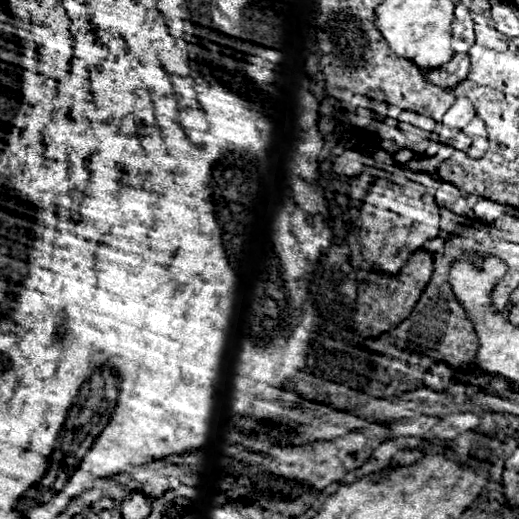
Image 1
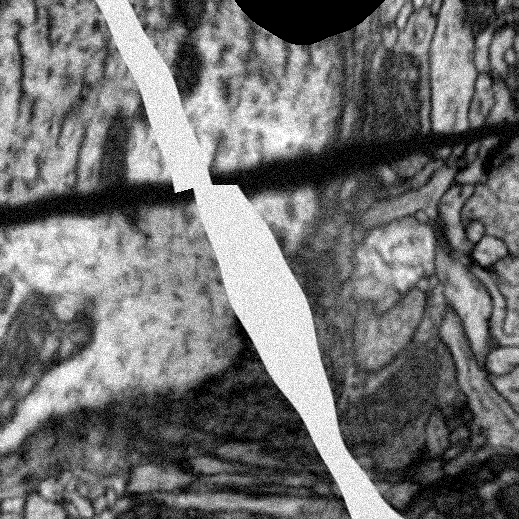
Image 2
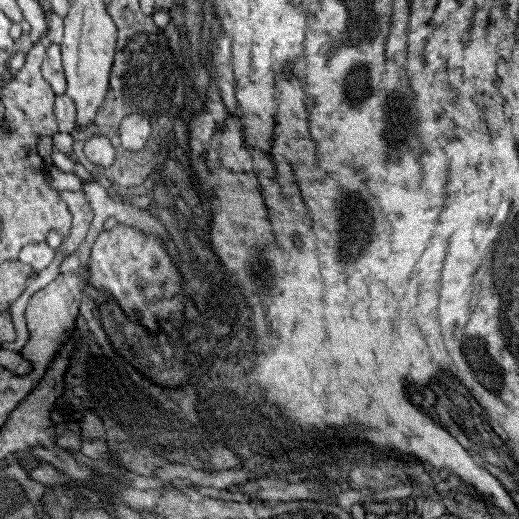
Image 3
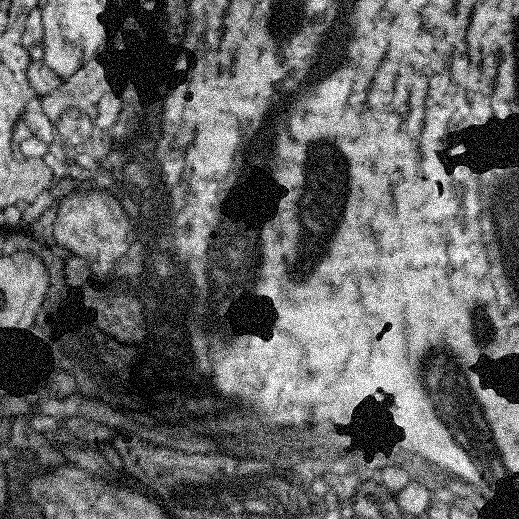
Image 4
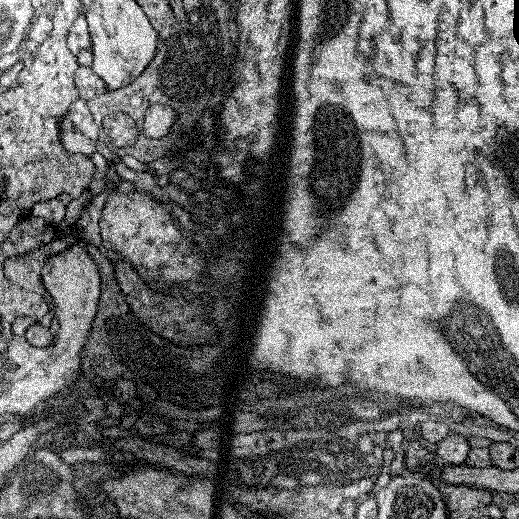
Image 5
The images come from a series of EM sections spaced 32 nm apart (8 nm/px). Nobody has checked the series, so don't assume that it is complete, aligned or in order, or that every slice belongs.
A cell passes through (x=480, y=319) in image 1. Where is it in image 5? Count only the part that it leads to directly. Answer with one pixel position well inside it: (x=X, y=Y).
(x=22, y=379)

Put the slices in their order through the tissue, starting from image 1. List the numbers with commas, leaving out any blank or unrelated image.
1, 4, 5, 3, 2

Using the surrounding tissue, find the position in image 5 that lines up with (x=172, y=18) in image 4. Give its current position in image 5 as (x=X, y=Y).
(x=221, y=33)

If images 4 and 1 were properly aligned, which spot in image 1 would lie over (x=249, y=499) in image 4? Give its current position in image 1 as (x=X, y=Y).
(x=233, y=492)

